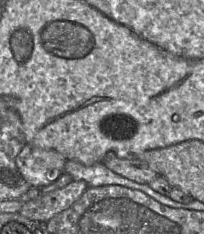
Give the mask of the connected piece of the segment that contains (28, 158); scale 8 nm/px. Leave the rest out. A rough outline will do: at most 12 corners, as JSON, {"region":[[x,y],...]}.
{"region":[[26,144],[16,156],[31,187],[55,182],[68,160]]}

